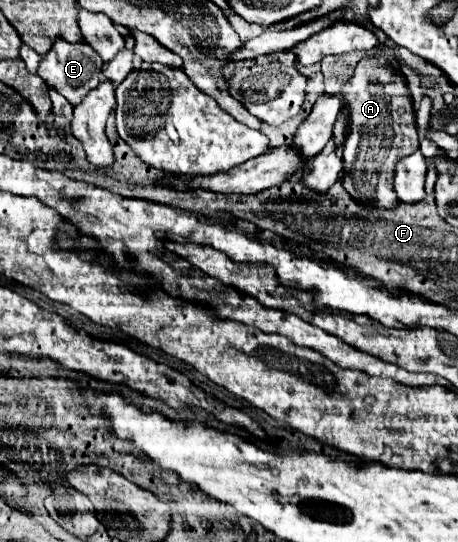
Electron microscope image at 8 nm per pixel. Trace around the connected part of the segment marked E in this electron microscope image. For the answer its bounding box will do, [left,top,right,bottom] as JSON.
[37,38,101,106]

